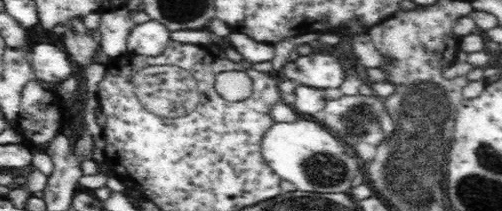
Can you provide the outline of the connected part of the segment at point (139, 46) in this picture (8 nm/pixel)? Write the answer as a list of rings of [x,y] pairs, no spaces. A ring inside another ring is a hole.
[[[153,20],[136,25],[127,40],[128,52],[158,58],[170,43],[171,33],[162,23]]]

